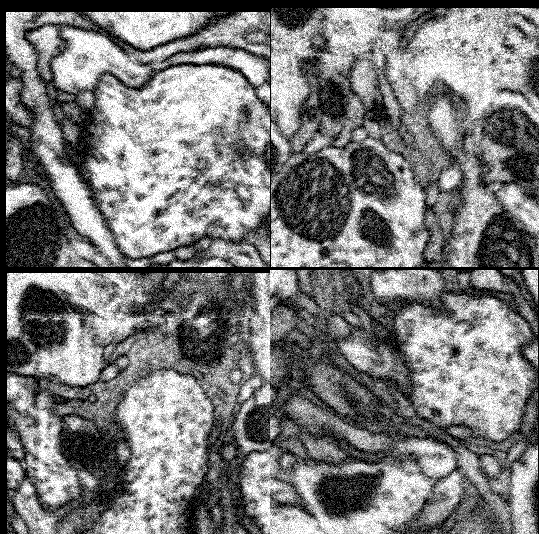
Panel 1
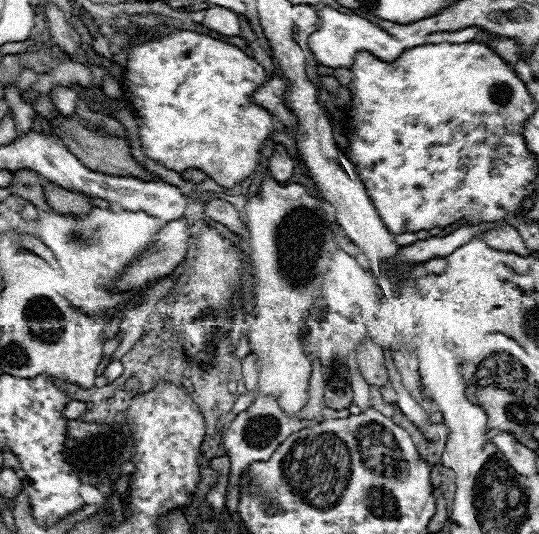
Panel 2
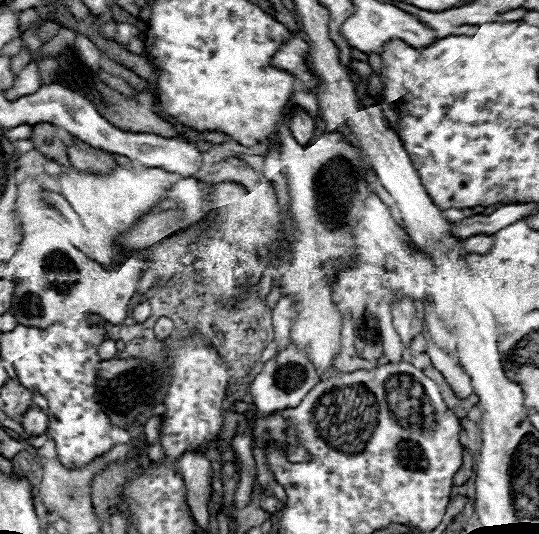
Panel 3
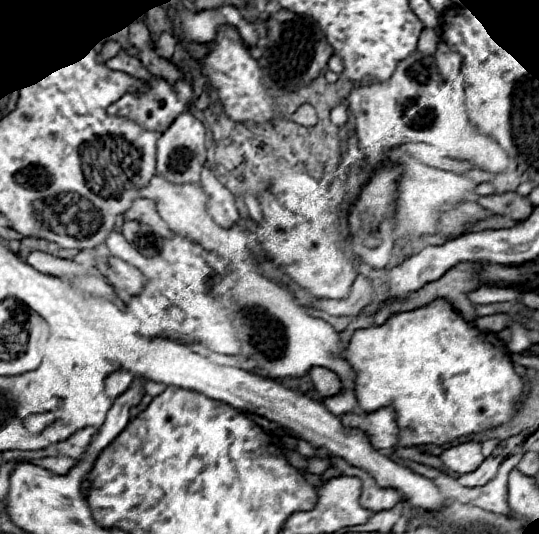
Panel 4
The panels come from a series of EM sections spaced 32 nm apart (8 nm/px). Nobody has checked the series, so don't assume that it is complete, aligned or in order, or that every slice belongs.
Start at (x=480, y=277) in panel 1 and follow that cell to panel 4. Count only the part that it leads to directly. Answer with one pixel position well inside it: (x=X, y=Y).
(x=465, y=457)

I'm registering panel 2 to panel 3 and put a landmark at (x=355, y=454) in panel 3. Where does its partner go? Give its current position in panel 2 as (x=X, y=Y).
(x=329, y=505)

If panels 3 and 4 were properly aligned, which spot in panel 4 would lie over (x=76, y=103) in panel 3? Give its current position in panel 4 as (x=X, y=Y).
(x=514, y=254)

